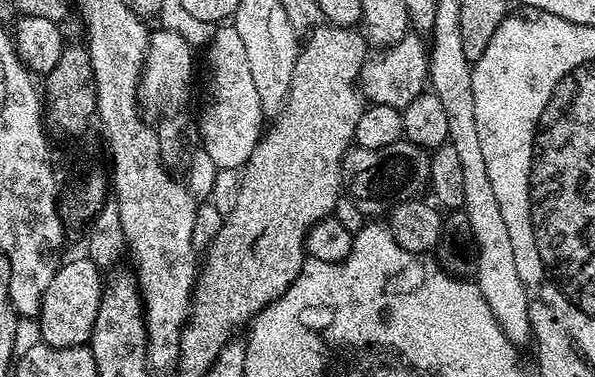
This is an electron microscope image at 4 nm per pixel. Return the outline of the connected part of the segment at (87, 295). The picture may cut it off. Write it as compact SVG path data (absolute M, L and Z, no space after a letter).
M84 255L66 262L65 265L63 262L57 268L40 304L38 320L42 342L52 348L87 346L91 342L94 319L98 319L98 307L106 288L105 278L103 276L100 278L100 274L102 274L100 266Z

